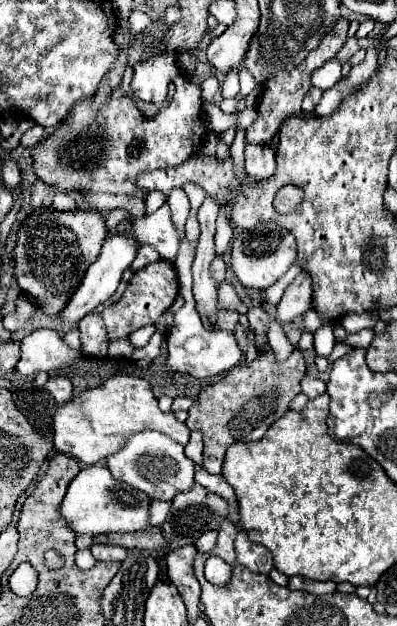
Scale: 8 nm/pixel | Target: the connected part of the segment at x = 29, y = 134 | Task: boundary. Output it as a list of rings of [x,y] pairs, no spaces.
[[[35,126],[31,130],[27,130],[23,136],[21,136],[21,146],[25,148],[33,148],[35,144],[39,144],[43,138],[43,128],[41,126]]]

